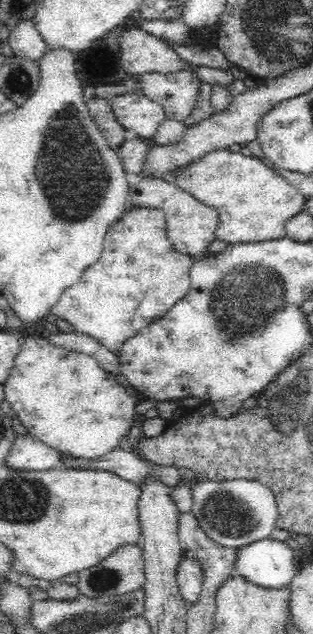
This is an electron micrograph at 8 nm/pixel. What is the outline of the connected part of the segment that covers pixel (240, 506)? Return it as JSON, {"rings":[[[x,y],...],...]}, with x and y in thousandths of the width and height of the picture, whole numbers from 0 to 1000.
{"rings":[[[789,757],[629,759],[617,771],[617,806],[642,834],[712,863],[776,863],[866,844],[885,815],[882,792],[856,768]]]}

